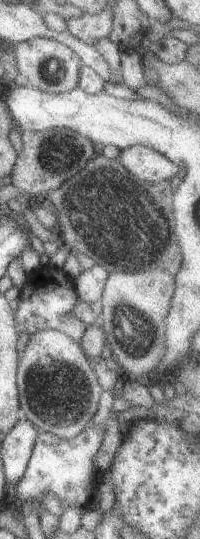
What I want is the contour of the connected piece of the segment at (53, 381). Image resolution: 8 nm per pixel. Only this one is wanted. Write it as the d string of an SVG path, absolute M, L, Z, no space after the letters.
M47 329L30 336L23 356L18 360L16 383L19 391L23 417L29 419L40 433L51 433L62 439L76 437L91 423L97 412L103 390L97 380L93 364L83 352L81 345L63 331Z

